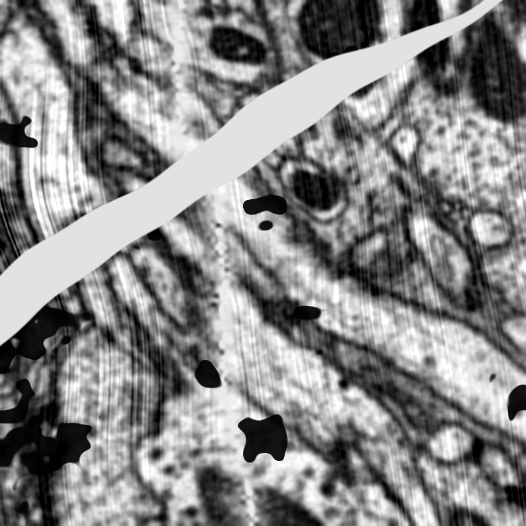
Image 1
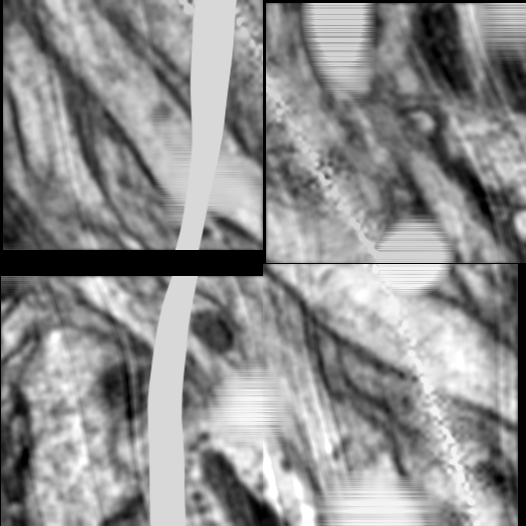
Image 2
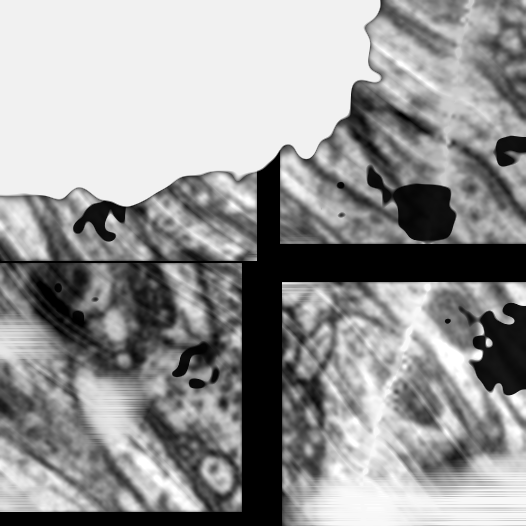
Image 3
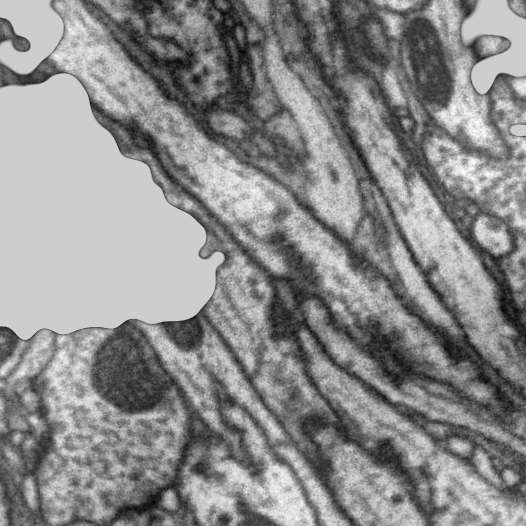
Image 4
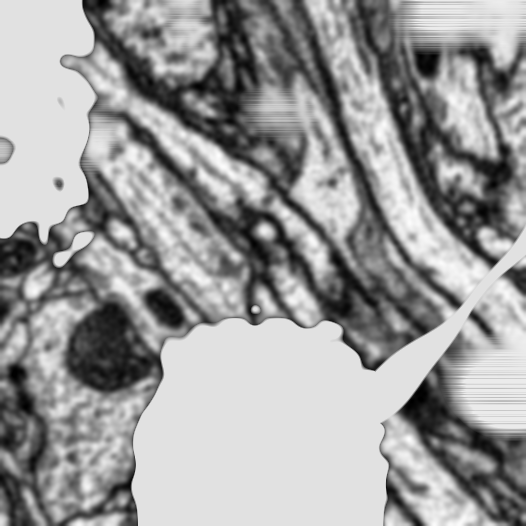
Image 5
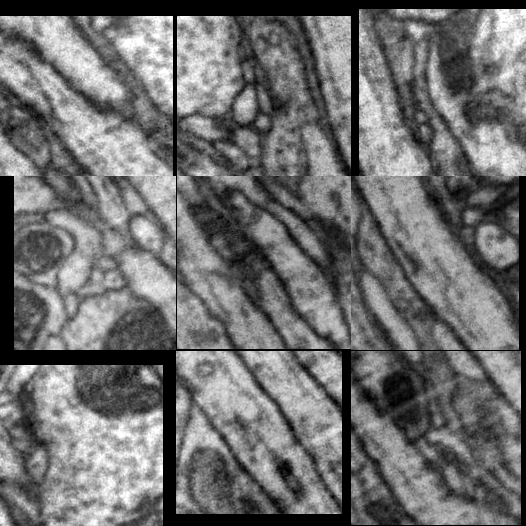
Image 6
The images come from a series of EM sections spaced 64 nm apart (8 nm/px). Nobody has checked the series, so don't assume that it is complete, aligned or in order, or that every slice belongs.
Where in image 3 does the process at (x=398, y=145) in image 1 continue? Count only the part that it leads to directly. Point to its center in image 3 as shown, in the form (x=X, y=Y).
(x=125, y=359)

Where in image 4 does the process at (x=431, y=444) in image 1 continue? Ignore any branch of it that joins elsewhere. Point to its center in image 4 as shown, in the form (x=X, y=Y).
(x=461, y=446)

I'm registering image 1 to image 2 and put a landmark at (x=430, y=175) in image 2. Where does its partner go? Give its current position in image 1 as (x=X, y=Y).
(x=405, y=194)

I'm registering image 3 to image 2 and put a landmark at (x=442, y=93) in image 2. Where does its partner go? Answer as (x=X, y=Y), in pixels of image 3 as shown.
(x=143, y=331)

